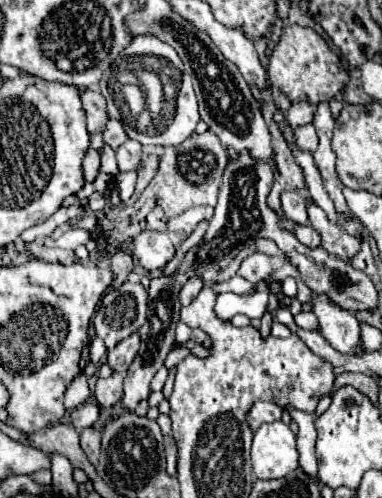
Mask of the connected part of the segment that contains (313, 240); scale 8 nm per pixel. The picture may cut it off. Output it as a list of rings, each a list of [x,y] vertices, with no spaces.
[[[296,226],[294,236],[308,248],[318,248],[320,246],[320,234],[312,226]]]

